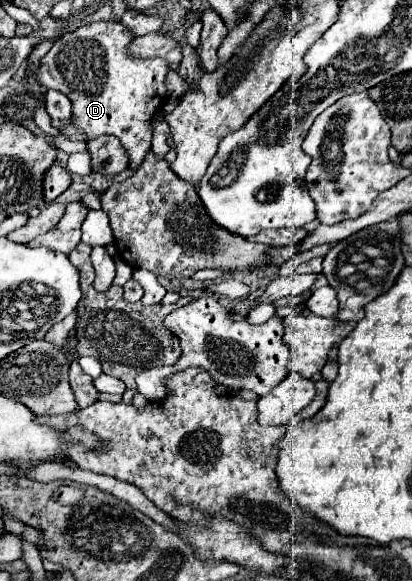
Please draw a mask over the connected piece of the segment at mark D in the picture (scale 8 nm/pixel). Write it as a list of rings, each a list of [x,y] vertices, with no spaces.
[[[94,21],[88,25],[78,27],[72,33],[62,35],[58,41],[54,41],[52,49],[40,59],[40,63],[32,69],[26,65],[26,73],[32,73],[46,89],[58,89],[68,95],[72,101],[72,111],[74,111],[74,125],[62,127],[62,133],[66,133],[68,139],[72,141],[86,141],[94,139],[98,135],[116,135],[126,151],[130,153],[130,167],[136,169],[146,151],[150,149],[150,139],[152,131],[148,127],[148,119],[162,107],[166,95],[164,79],[168,73],[168,65],[162,63],[162,59],[146,59],[146,61],[134,61],[132,57],[126,57],[126,45],[134,35],[126,31],[122,23],[116,21]]]

